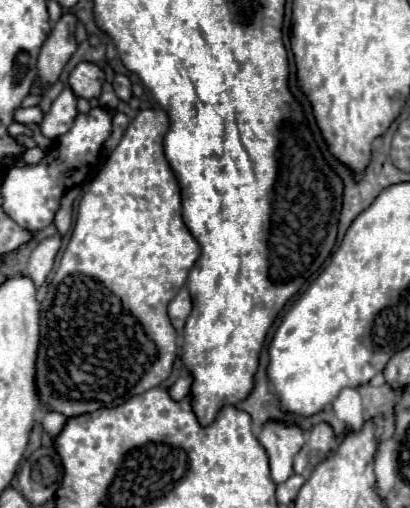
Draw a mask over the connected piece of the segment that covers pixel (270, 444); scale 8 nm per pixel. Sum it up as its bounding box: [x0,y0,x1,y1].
[259,422,305,484]

